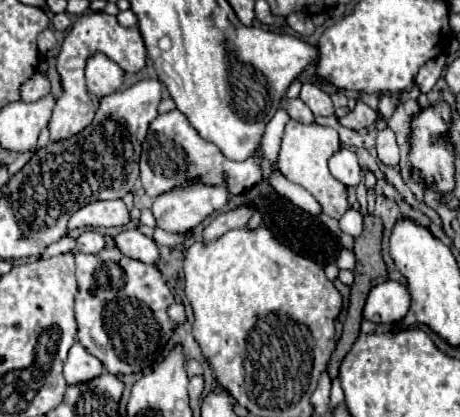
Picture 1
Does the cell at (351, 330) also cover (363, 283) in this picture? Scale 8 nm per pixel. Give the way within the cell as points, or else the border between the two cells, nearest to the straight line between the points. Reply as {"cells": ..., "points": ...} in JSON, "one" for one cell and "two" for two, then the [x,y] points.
{"cells":"one","points":[[355,307]]}

